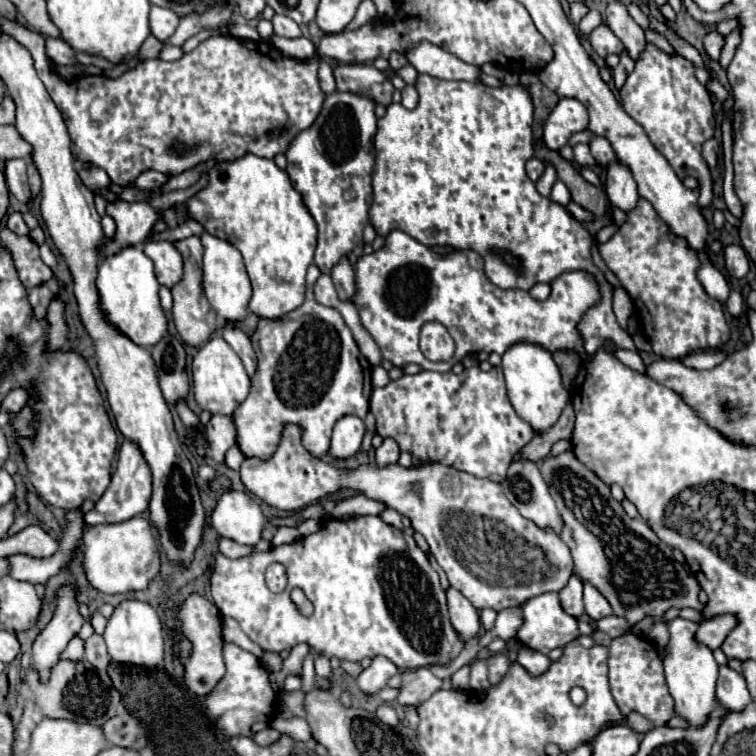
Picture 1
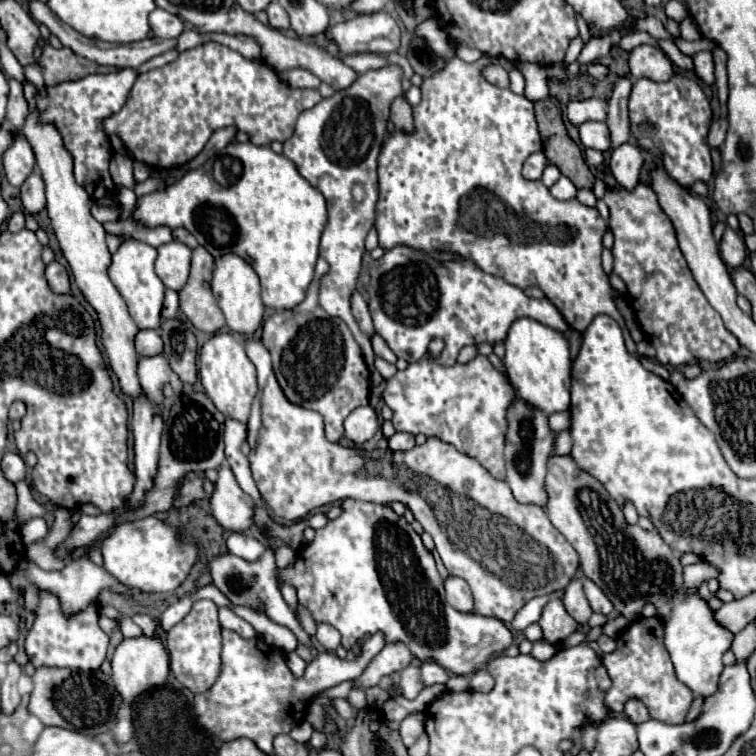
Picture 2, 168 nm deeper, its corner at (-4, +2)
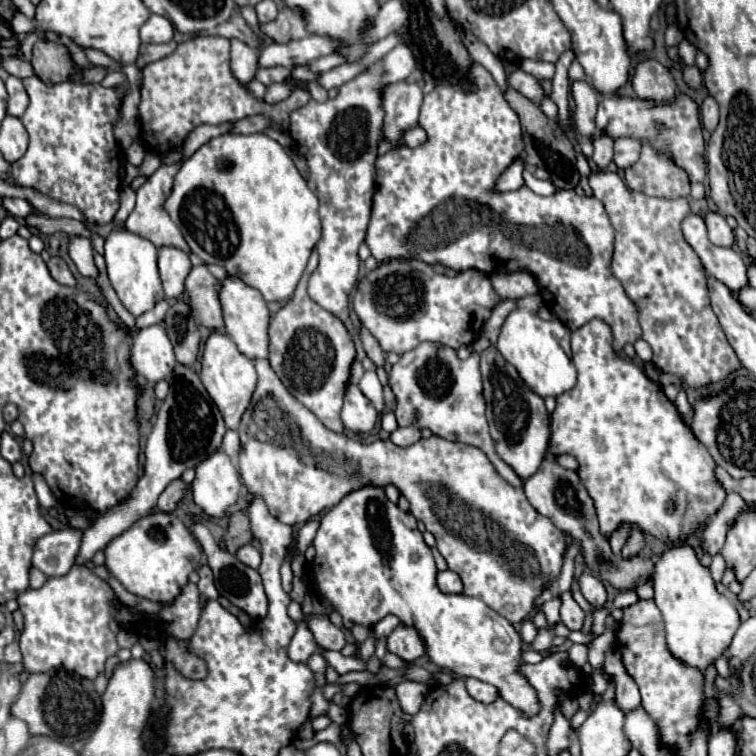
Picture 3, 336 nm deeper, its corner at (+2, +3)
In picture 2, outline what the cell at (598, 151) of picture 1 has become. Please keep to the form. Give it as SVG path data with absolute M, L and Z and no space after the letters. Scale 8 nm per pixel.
M582 122L578 126L580 136L582 136L582 144L586 148L596 148L600 152L606 152L610 148L610 140L608 140L608 126L604 122Z

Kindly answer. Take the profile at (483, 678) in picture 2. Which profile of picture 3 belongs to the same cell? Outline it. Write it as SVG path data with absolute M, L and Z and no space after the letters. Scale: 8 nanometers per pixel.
M472 677L466 679L466 689L476 701L482 701L482 703L490 703L490 701L494 701L498 697L498 689L494 685L472 679Z

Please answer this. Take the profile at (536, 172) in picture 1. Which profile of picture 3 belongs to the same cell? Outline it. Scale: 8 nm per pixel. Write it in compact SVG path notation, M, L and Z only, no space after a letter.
M516 159L516 161L502 173L502 177L500 177L498 183L496 183L496 189L498 189L498 191L514 191L514 189L520 189L520 187L524 185L522 173L524 173L524 159Z

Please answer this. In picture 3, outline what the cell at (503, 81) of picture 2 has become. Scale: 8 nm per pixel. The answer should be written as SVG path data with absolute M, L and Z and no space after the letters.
M516 69L516 71L508 73L508 75L506 75L506 81L508 81L508 85L510 85L512 89L516 89L516 91L518 91L518 93L522 93L524 97L532 99L534 103L538 103L538 101L544 97L542 87L538 85L536 77L532 77L532 75L524 73L522 69Z

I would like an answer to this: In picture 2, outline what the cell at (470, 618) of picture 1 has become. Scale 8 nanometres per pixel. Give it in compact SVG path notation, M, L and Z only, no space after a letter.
M448 576L444 582L446 588L446 600L460 612L474 612L474 602L472 602L472 592L468 584L462 578Z

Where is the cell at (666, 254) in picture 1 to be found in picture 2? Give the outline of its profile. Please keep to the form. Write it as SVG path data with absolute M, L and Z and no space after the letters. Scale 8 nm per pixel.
M638 184L634 190L606 186L604 202L610 208L610 230L614 234L614 274L618 274L628 290L628 302L640 322L640 328L656 350L660 364L680 368L696 364L696 360L722 362L732 360L740 344L732 332L724 328L720 314L708 304L698 288L676 240L670 218L658 204L652 188Z

